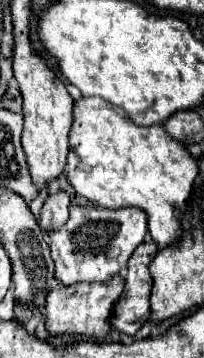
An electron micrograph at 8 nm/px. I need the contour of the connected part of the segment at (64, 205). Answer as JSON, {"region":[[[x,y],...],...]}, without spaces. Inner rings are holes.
{"region":[[[57,190],[57,192],[49,194],[43,208],[41,208],[41,222],[39,224],[45,230],[59,228],[69,218],[69,204],[71,204],[71,198],[65,190]]]}

